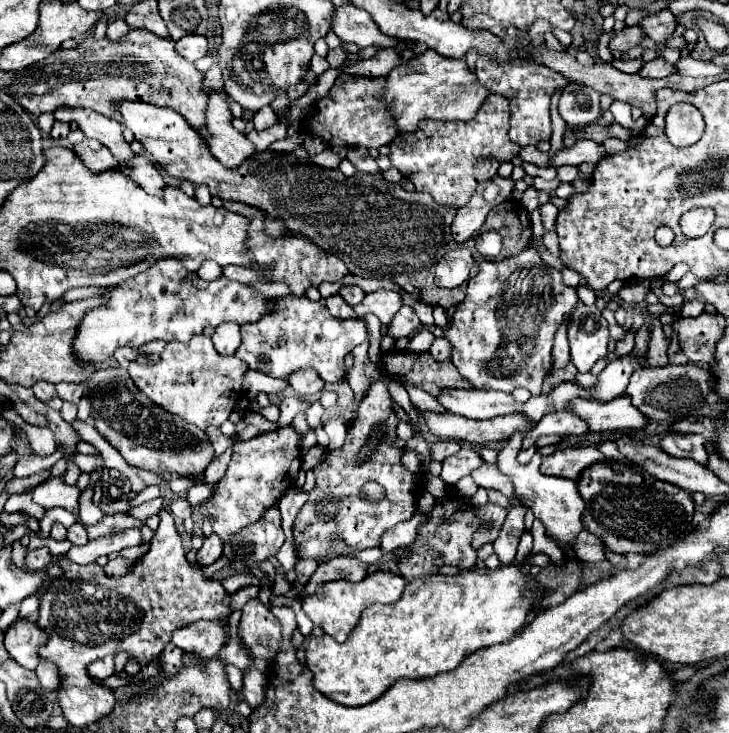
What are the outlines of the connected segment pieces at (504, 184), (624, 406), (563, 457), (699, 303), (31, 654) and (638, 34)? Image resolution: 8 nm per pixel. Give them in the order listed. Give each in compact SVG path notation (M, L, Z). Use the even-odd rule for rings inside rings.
M500 175L492 177L486 183L480 183L476 187L474 197L456 211L456 217L450 225L450 233L456 243L464 243L470 237L480 233L480 227L486 221L486 215L492 207L508 201L512 197L514 181L512 179L500 179Z
M626 395L612 401L598 401L586 397L574 397L568 403L568 411L586 421L590 431L624 431L624 429L644 429L648 419L632 407Z
M568 447L558 449L552 455L542 457L540 473L552 475L552 477L564 477L564 479L578 479L580 471L584 467L590 467L592 463L598 463L604 459L604 455L596 447Z
M696 295L696 299L692 299L692 301L688 301L688 303L682 305L680 315L684 315L684 317L698 317L698 315L704 313L704 307L706 307L704 297L702 295Z
M16 621L4 635L4 645L10 657L24 669L34 671L38 667L36 647L44 643L44 631L36 627L34 621Z
M624 27L622 31L612 31L612 39L608 43L610 49L620 49L620 51L626 51L626 49L632 49L640 43L640 39L644 37L644 31L640 27Z

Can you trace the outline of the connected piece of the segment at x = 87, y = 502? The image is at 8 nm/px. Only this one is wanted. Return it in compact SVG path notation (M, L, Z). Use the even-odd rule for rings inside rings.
M88 487L80 497L80 521L84 525L96 525L102 517L104 513L92 503L92 489Z

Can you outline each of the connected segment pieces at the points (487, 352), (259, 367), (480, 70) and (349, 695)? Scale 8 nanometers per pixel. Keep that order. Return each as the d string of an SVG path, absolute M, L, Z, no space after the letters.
M526 247L518 255L502 261L480 261L478 275L468 281L466 299L458 303L452 325L446 331L446 339L452 345L450 361L456 365L460 375L468 379L476 389L494 389L512 393L518 387L526 387L532 395L540 395L542 381L552 369L552 343L558 325L564 315L578 305L576 289L562 283L558 269L546 265L534 247Z
M282 297L280 307L272 315L264 315L258 323L248 323L242 329L242 345L236 357L248 363L250 369L286 379L298 369L316 369L328 383L344 377L344 359L356 345L368 339L366 323L360 319L342 321L328 313L322 303L314 303L308 297Z
M478 59L476 61L476 75L484 87L488 87L492 93L506 95L510 99L510 141L526 147L536 145L538 141L548 141L552 135L552 123L550 123L550 99L556 89L566 87L568 81L562 79L562 75L556 75L556 71L548 71L548 67L534 65L532 61L524 59L512 59L508 63L498 63L494 59Z
M504 565L492 573L472 569L460 575L434 575L426 583L412 581L396 605L366 607L344 643L336 643L330 635L304 639L306 667L314 673L312 685L340 705L368 705L398 679L426 679L454 671L470 653L514 639L536 599L540 587L532 575L524 581L520 565Z

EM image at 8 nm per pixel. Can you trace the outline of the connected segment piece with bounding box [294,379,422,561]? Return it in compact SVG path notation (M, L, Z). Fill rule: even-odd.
M382 379L372 381L366 397L360 403L360 417L348 429L346 445L340 451L330 451L326 461L320 463L316 473L316 487L308 493L308 501L300 509L294 523L294 549L302 559L322 559L330 561L334 555L330 547L336 539L346 541L354 551L362 551L368 547L376 547L384 531L394 527L400 521L408 521L416 509L416 493L422 483L420 475L414 475L402 467L402 449L394 447L396 441L396 425L398 417L390 409L392 397ZM376 425L384 425L384 439L376 445L368 459L360 461L360 449L370 441ZM368 481L378 481L386 489L386 497L378 503L364 501L360 497L360 489Z

